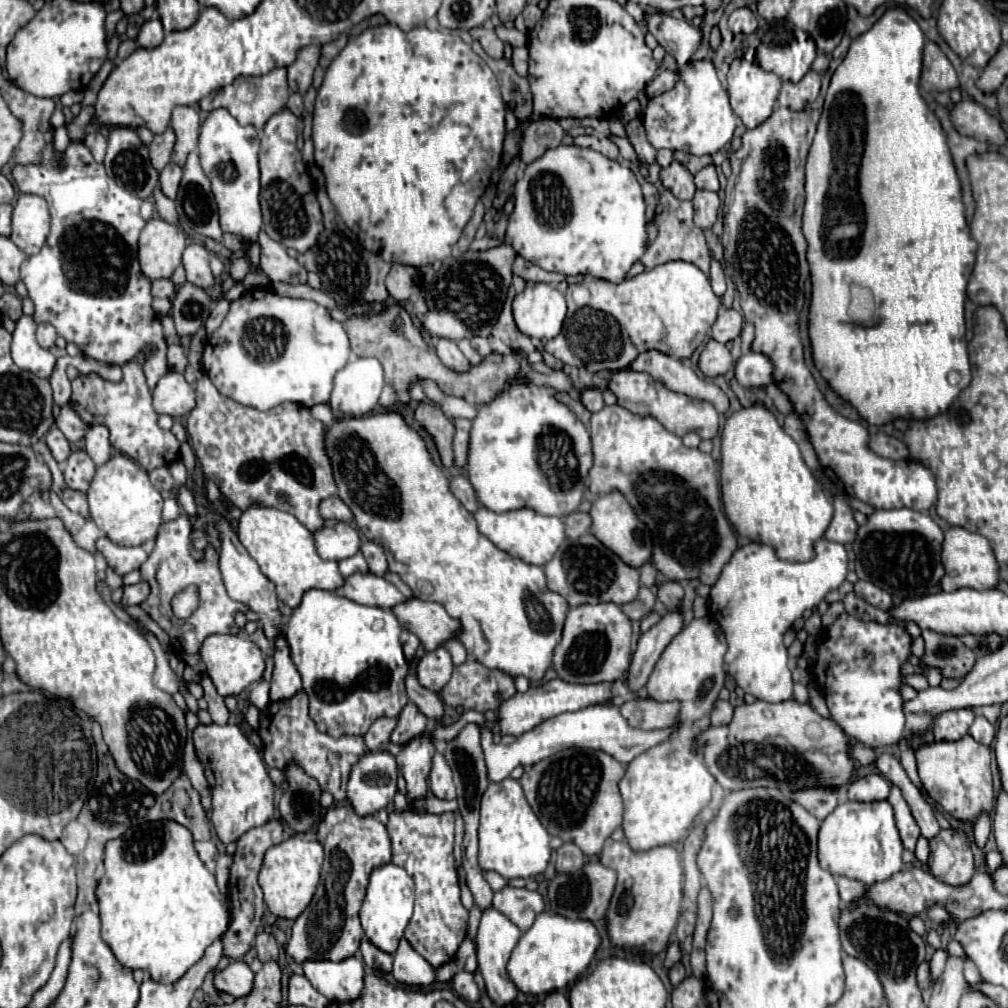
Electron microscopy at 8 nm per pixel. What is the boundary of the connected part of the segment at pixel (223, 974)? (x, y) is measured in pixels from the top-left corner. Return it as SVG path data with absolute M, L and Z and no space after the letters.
M230 961L230 965L214 977L214 987L232 997L244 997L254 987L254 971L242 961Z

